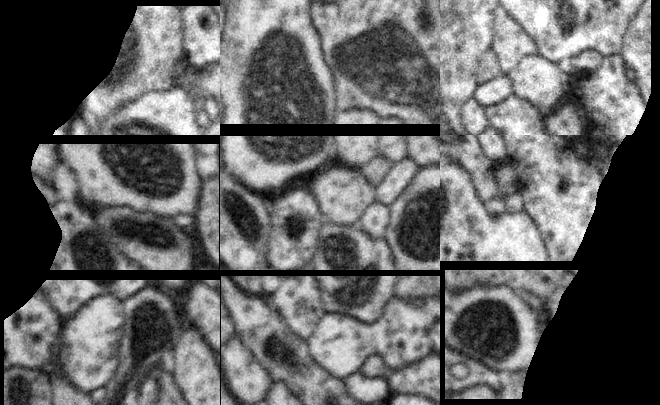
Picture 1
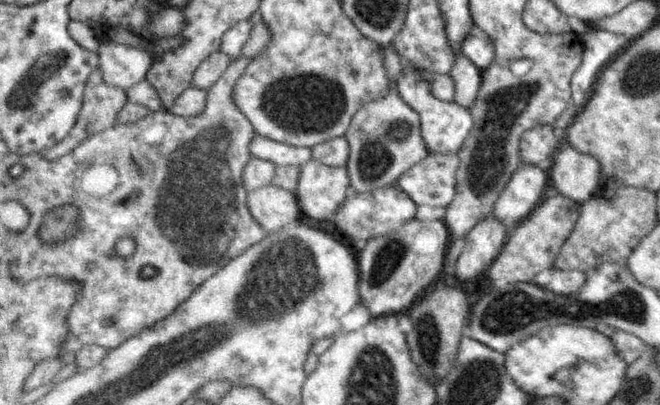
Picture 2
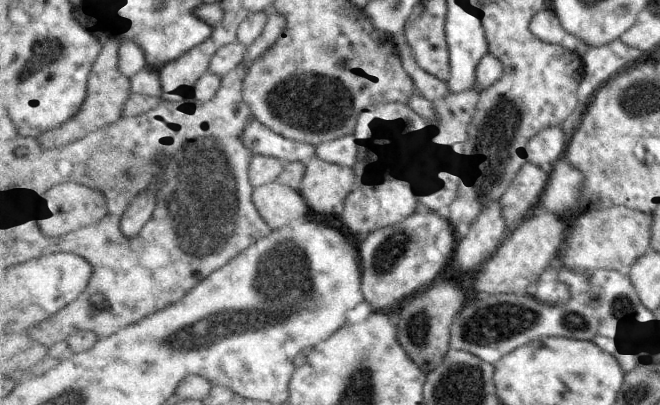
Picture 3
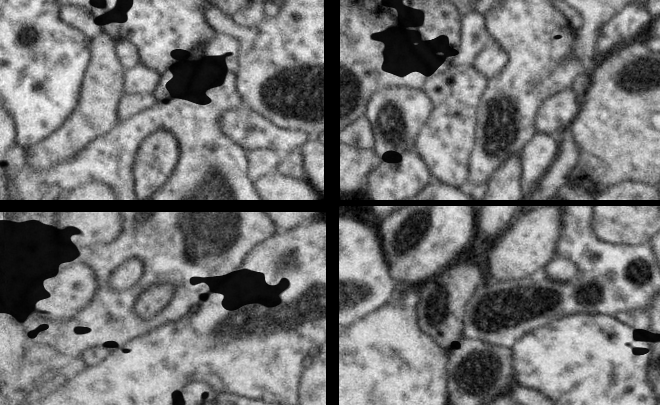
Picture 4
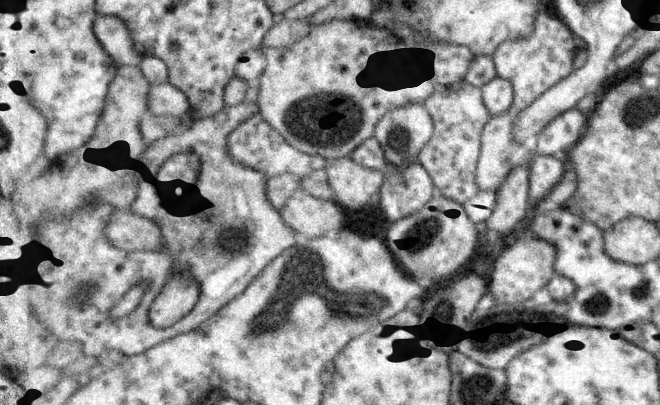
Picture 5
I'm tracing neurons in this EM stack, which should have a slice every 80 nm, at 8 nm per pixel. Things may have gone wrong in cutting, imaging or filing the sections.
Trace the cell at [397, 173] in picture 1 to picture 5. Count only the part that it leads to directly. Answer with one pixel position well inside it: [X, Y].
[256, 144]

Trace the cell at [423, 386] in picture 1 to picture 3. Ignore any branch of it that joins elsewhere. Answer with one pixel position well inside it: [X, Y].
[426, 34]

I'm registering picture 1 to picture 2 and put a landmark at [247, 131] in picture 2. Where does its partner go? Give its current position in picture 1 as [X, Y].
[431, 162]

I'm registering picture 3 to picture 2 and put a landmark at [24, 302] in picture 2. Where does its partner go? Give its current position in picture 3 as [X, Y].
[19, 285]

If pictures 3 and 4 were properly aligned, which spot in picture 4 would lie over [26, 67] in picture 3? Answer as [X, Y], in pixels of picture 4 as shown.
[19, 72]

